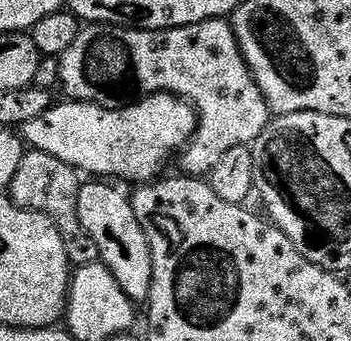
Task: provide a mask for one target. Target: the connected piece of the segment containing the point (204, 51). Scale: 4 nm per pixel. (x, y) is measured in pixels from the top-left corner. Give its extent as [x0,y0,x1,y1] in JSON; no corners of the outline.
[57,18,273,178]

